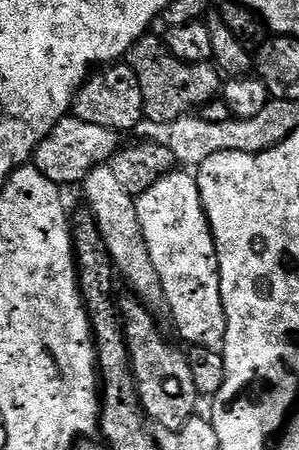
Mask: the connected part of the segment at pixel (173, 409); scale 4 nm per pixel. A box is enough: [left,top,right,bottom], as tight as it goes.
[118,297,198,431]

